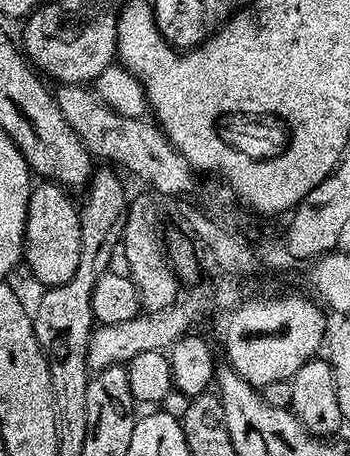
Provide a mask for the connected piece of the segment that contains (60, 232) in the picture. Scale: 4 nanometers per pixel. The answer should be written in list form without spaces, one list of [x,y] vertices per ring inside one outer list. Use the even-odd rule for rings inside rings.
[[[43,181],[32,186],[27,202],[27,220],[23,230],[23,259],[25,267],[44,288],[65,285],[77,273],[81,261],[81,225],[79,207],[74,204],[68,192],[53,181]],[[67,194],[67,195],[66,195]]]

